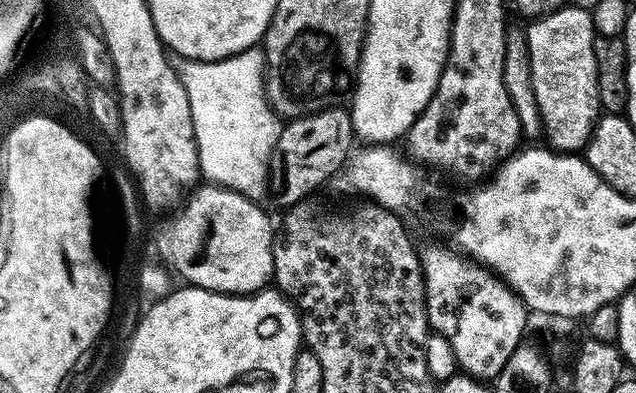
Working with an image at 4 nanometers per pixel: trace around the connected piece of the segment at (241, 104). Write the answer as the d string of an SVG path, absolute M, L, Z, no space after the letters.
M251 46L217 62L190 62L176 56L171 63L190 100L201 175L209 183L237 190L247 198L263 199L269 193L269 162L282 129L280 115L273 113L264 95L263 49Z

